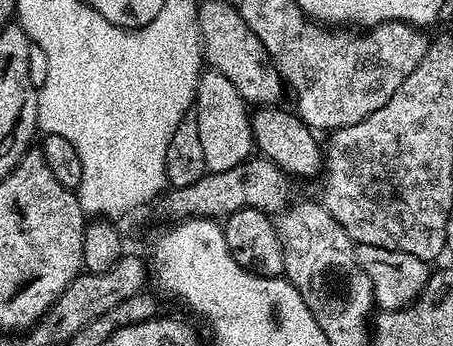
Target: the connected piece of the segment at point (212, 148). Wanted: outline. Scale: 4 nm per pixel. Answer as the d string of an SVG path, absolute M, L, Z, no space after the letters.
M212 69L204 70L195 88L193 116L197 119L201 148L208 172L223 172L239 166L254 152L250 110L237 87L225 75Z

